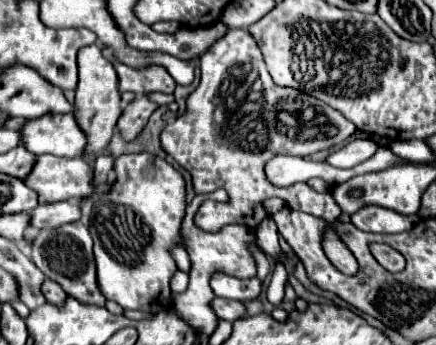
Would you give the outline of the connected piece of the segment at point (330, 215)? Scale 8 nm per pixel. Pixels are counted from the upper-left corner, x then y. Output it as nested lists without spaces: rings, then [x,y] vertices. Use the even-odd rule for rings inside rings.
[[[232,29],[224,37],[220,37],[200,57],[200,69],[202,69],[202,81],[194,89],[194,93],[188,95],[184,117],[178,117],[172,125],[166,125],[166,129],[162,131],[162,147],[192,175],[196,193],[210,193],[216,189],[226,189],[228,193],[226,203],[212,203],[210,209],[200,209],[196,215],[196,223],[208,231],[216,231],[226,223],[238,223],[238,225],[242,223],[254,229],[266,217],[262,201],[270,197],[284,199],[290,209],[320,217],[326,223],[336,223],[342,209],[336,205],[332,193],[316,193],[306,183],[276,187],[266,179],[264,165],[276,155],[308,157],[312,153],[340,145],[354,135],[356,127],[352,125],[352,121],[348,121],[342,113],[336,113],[336,109],[330,109],[326,103],[308,97],[306,93],[300,93],[296,89],[276,87],[264,65],[264,59],[260,57],[260,51],[256,49],[256,41],[246,29]],[[216,107],[224,109],[224,115],[212,115]]]

